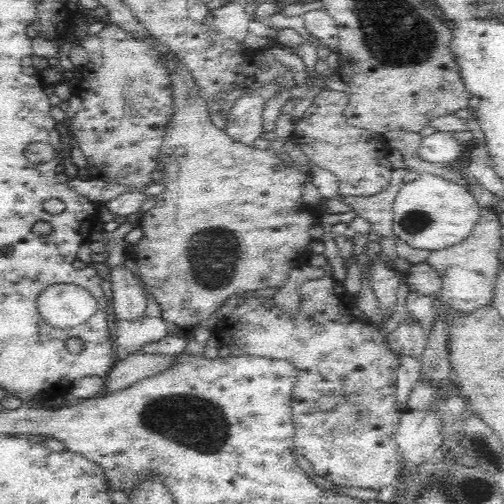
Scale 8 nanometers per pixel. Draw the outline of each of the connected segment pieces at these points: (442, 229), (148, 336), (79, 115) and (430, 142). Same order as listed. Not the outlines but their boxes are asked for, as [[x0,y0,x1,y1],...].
[[392,173,481,250],[113,317,168,360],[72,24,173,190],[418,131,463,162]]

